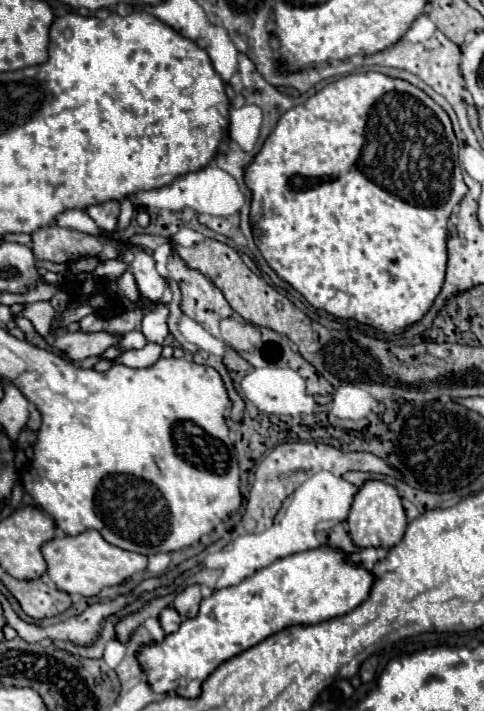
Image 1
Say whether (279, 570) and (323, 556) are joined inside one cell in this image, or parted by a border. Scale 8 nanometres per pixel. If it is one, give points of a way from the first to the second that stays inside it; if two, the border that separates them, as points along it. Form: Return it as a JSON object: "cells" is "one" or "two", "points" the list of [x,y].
{"cells":"one","points":[[278,569],[309,577]]}

